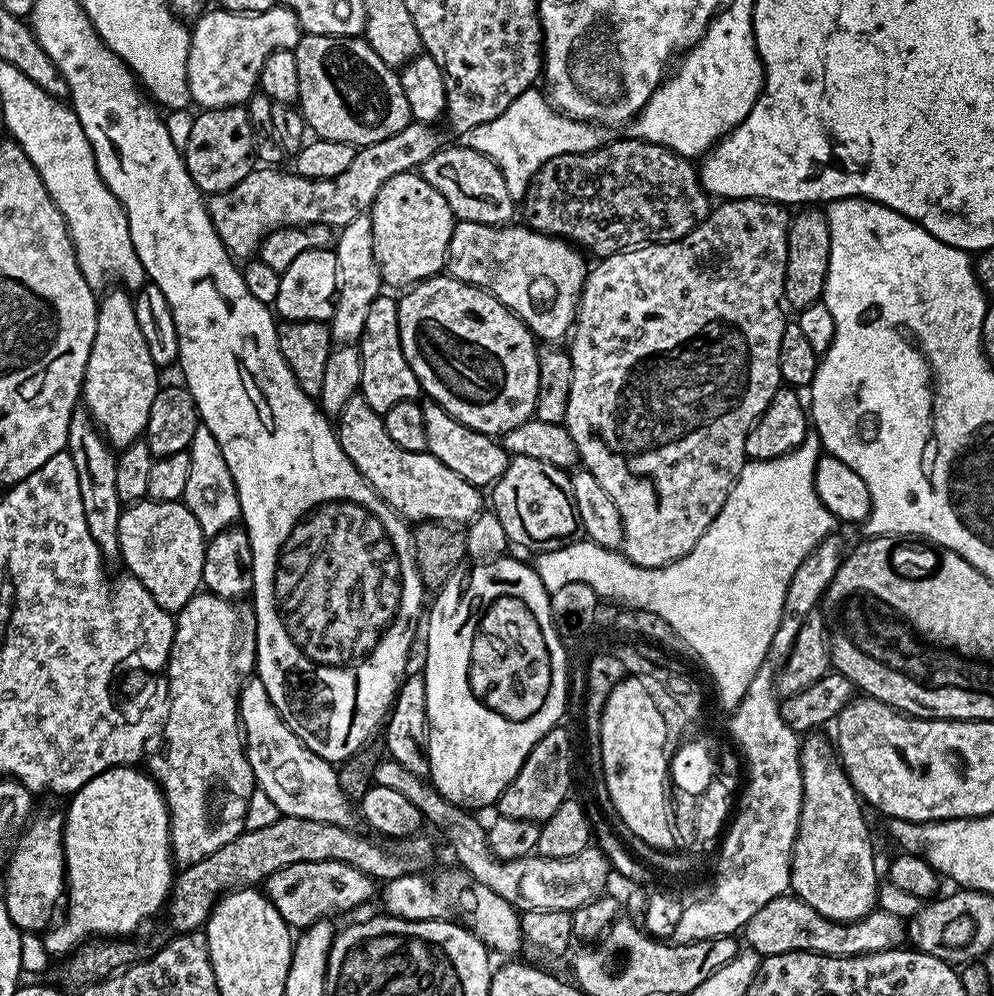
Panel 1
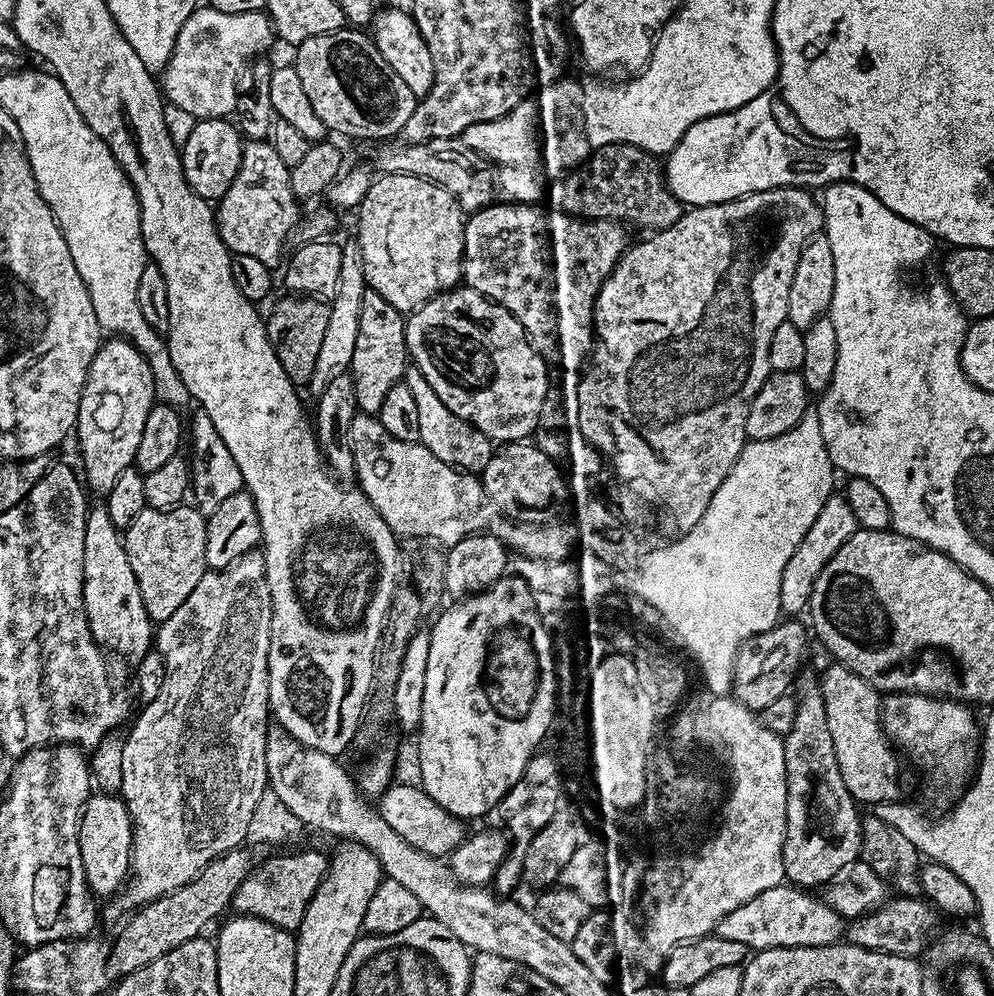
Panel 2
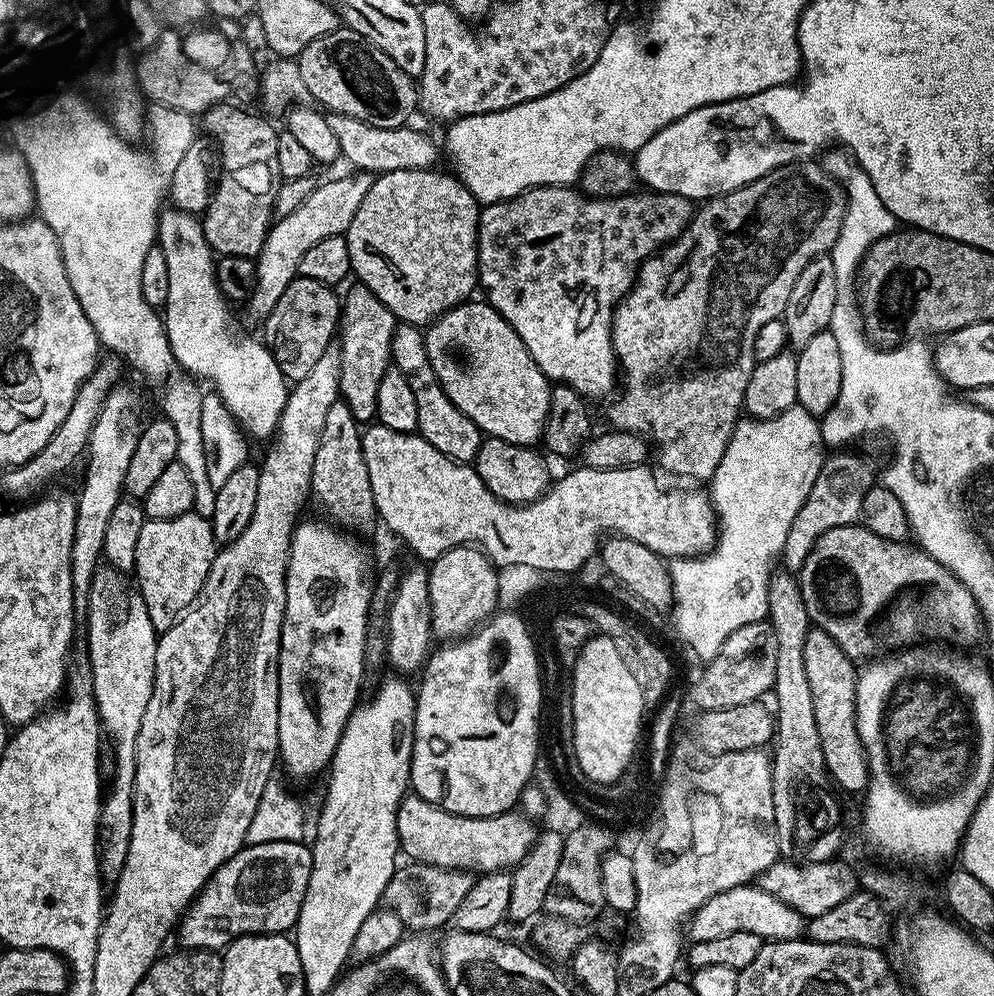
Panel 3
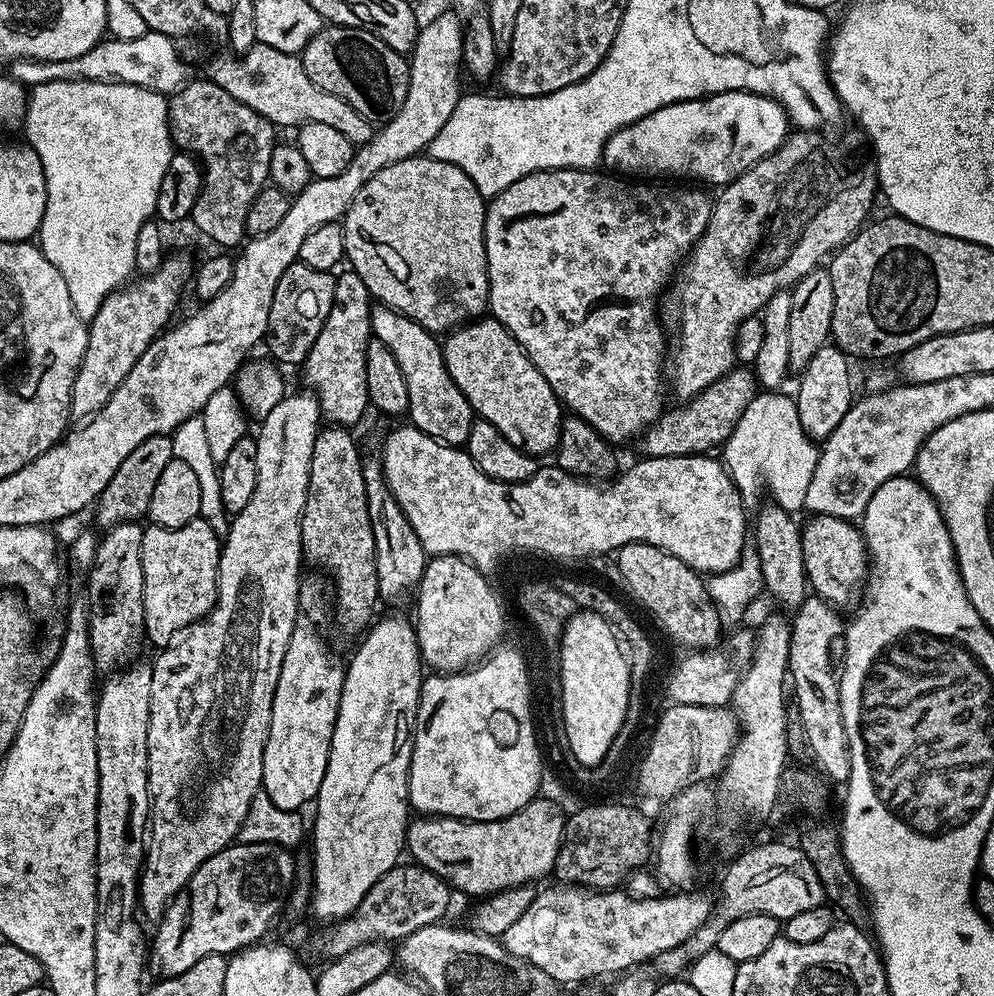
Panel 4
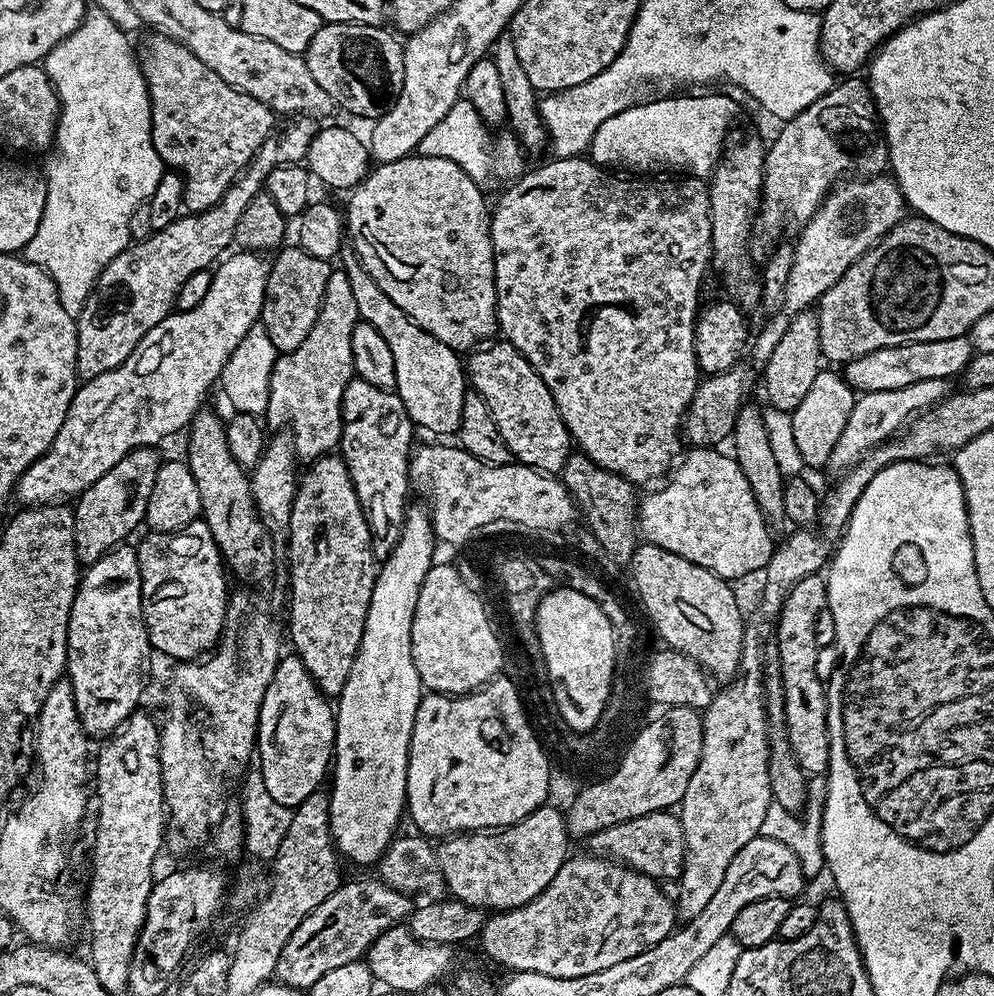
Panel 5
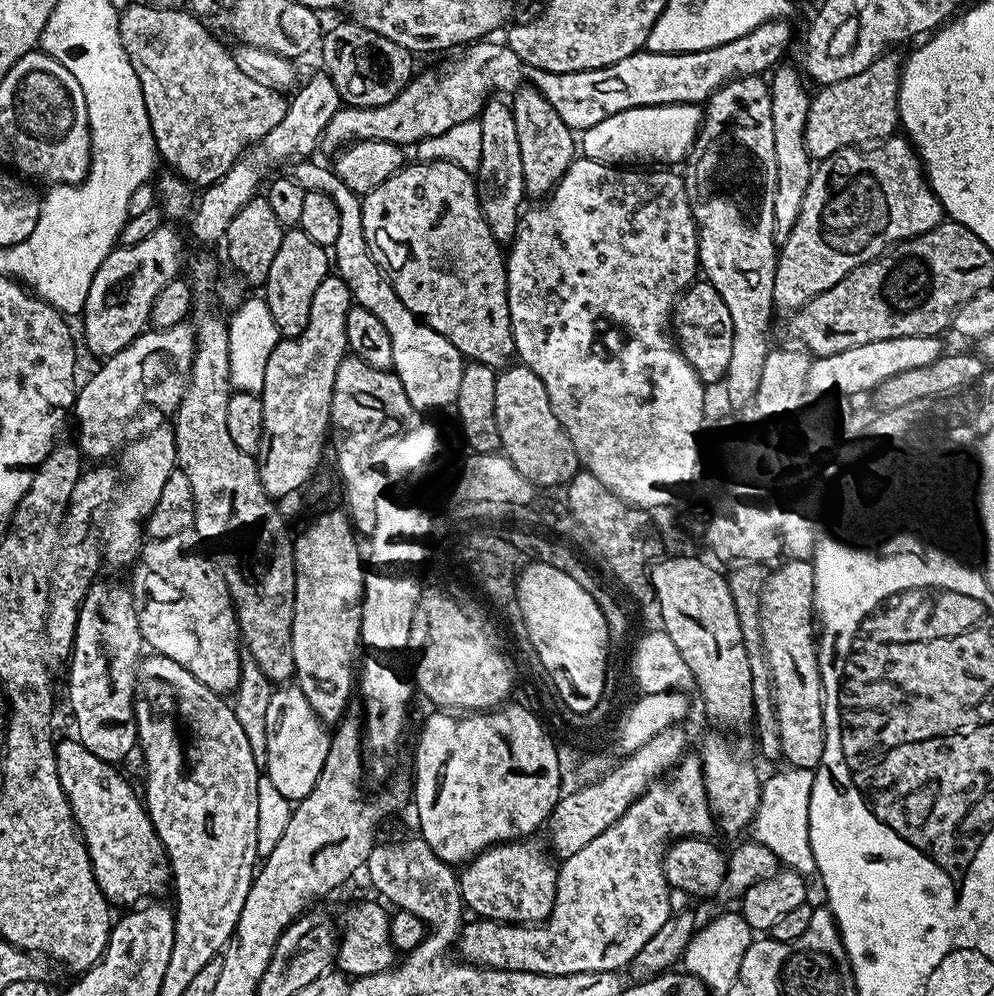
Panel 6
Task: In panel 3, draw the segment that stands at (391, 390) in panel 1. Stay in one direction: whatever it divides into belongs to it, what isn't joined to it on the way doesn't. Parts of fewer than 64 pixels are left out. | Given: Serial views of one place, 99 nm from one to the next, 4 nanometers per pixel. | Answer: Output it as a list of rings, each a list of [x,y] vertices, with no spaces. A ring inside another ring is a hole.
[[[352,283],[347,285],[348,293],[342,296],[340,336],[346,340],[356,340],[356,348],[343,349],[340,396],[344,404],[350,406],[357,422],[368,422],[376,414],[378,382],[382,382],[382,374],[392,364],[392,335],[396,333],[398,319],[364,284]]]

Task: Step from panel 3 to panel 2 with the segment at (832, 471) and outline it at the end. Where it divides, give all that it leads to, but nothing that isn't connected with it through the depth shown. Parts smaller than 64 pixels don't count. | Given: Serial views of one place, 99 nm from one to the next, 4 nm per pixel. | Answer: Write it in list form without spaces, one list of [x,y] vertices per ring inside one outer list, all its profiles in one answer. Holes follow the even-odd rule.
[[[832,494],[822,506],[814,524],[806,531],[805,537],[799,542],[794,554],[786,563],[782,571],[781,594],[779,603],[781,613],[788,618],[799,617],[807,609],[810,602],[810,594],[814,590],[814,582],[818,582],[818,574],[822,574],[822,566],[838,554],[838,549],[845,544],[846,538],[855,534],[858,525],[854,518],[854,510],[850,510],[848,501],[843,495]]]

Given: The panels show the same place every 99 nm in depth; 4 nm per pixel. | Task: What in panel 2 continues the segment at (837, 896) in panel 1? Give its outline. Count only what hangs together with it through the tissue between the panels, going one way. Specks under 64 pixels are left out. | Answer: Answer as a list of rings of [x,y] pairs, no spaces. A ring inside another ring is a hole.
[[[807,670],[801,671],[794,681],[794,695],[796,697],[794,726],[788,731],[788,735],[783,737],[786,754],[786,842],[782,846],[782,858],[784,859],[784,875],[793,885],[805,890],[816,890],[819,884],[824,886],[837,879],[859,857],[862,816],[861,813],[856,813],[857,801],[853,800],[852,795],[846,790],[846,782],[842,782],[842,774],[838,774],[838,758],[834,758],[834,742],[830,739],[830,726],[826,726],[826,706],[822,698],[819,679],[815,675],[812,677]]]

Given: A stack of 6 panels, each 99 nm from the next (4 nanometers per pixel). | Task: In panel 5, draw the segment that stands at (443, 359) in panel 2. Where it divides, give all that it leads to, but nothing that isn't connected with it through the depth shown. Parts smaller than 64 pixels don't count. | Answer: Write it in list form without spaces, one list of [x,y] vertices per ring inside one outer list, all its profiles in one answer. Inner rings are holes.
[[[489,343],[467,357],[466,372],[471,387],[484,397],[502,438],[506,438],[506,446],[510,446],[513,457],[519,463],[540,472],[563,473],[574,441],[558,414],[558,406],[546,382],[542,382],[534,366],[530,366],[530,362],[513,344],[496,343]]]

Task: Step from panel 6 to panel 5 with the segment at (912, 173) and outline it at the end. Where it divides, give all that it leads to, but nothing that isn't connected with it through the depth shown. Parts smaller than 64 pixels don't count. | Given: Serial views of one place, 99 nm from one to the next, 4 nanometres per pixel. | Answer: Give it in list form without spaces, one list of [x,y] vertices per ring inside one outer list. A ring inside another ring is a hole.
[[[881,176],[875,180],[853,181],[833,187],[815,214],[801,227],[801,234],[792,248],[790,274],[783,290],[780,310],[769,315],[770,320],[757,335],[753,335],[749,343],[746,362],[748,360],[756,374],[764,372],[779,339],[786,334],[791,317],[807,311],[813,302],[819,301],[822,293],[838,282],[838,278],[853,262],[875,247],[877,241],[897,222],[907,217],[904,196],[899,192],[895,177]]]

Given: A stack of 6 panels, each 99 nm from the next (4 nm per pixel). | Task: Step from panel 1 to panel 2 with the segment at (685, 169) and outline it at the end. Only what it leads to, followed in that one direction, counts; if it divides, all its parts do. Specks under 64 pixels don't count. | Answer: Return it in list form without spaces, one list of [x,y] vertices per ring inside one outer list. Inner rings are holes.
[[[607,144],[587,161],[563,177],[560,204],[571,217],[607,221],[625,216],[632,224],[647,230],[669,228],[682,215],[682,205],[668,190],[665,173],[655,155],[633,144]]]

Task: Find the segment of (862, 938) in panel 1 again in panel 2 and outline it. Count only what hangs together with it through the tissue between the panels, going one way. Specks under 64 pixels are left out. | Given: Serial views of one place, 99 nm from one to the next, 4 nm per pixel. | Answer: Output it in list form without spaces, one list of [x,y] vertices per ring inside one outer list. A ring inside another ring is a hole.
[[[787,883],[762,890],[756,898],[750,898],[738,910],[726,914],[718,922],[715,935],[742,942],[750,950],[762,948],[809,948],[835,944],[846,928],[845,917],[839,916],[829,904],[811,891]]]

